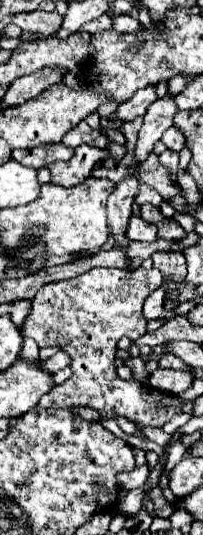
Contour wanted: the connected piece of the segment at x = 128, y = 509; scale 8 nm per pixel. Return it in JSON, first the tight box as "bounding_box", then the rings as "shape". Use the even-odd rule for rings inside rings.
{"bounding_box":[120,482,148,516],"shape":[[[146,482],[144,483],[144,486],[141,486],[140,488],[129,490],[128,494],[126,494],[126,498],[124,498],[124,500],[122,500],[122,504],[120,504],[120,510],[122,510],[122,512],[126,512],[128,516],[138,514],[138,510],[142,507],[142,495],[147,486],[148,483]]]}

